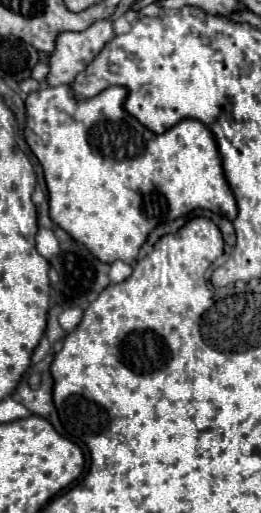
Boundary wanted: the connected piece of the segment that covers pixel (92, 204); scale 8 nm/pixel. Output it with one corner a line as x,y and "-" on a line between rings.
64,84
46,86
38,92
30,92
26,98
28,120
24,136
44,168
50,218
106,264
114,260
132,264
150,230
190,210
212,210
228,220
234,220
238,214
236,200
224,178
214,134
198,120
182,120
164,134
152,134
124,110
126,94
128,90
124,86
110,86
94,98
78,100
72,86

